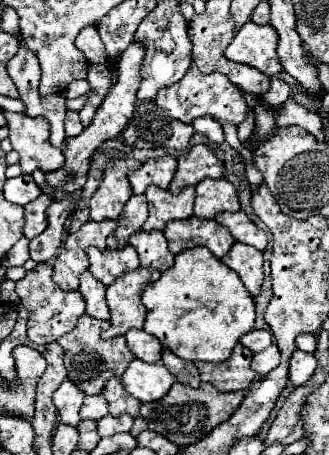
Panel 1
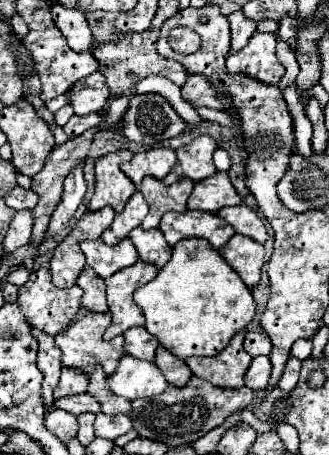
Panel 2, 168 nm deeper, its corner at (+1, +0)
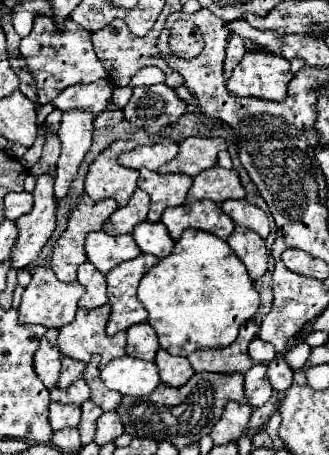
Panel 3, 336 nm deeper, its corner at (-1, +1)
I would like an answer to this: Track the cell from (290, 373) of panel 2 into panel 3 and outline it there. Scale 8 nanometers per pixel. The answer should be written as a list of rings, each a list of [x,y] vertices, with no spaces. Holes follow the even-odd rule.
[[[277,357],[269,363],[267,379],[275,391],[287,391],[293,383],[293,371],[289,369],[289,365],[285,363],[283,357]]]

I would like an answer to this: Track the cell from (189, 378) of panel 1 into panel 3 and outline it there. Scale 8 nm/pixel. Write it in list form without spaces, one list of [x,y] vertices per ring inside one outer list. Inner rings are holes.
[[[165,349],[157,351],[155,365],[159,367],[161,383],[165,383],[169,387],[181,387],[181,385],[185,385],[191,379],[191,375],[195,373],[185,357],[175,357],[175,355],[167,353]]]

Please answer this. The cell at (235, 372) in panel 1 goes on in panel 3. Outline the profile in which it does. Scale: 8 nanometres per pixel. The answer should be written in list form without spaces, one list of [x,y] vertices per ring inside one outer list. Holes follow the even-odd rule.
[[[253,321],[243,323],[239,337],[225,349],[209,349],[209,351],[195,351],[187,359],[197,373],[213,371],[213,373],[247,373],[253,365],[247,347],[251,339],[257,335],[259,327]]]

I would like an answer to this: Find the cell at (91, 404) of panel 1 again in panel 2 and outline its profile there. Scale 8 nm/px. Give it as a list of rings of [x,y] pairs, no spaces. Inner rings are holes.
[[[87,392],[77,394],[77,396],[69,396],[67,400],[55,400],[55,408],[61,408],[61,410],[71,412],[75,416],[79,416],[83,412],[93,412],[93,414],[101,412],[101,404]]]

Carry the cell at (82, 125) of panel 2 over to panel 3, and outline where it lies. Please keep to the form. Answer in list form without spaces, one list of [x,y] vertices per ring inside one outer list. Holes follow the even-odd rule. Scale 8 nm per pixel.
[[[107,109],[107,111],[101,111],[93,123],[95,129],[101,129],[101,127],[113,127],[117,125],[119,121],[123,121],[123,111],[121,109]]]

